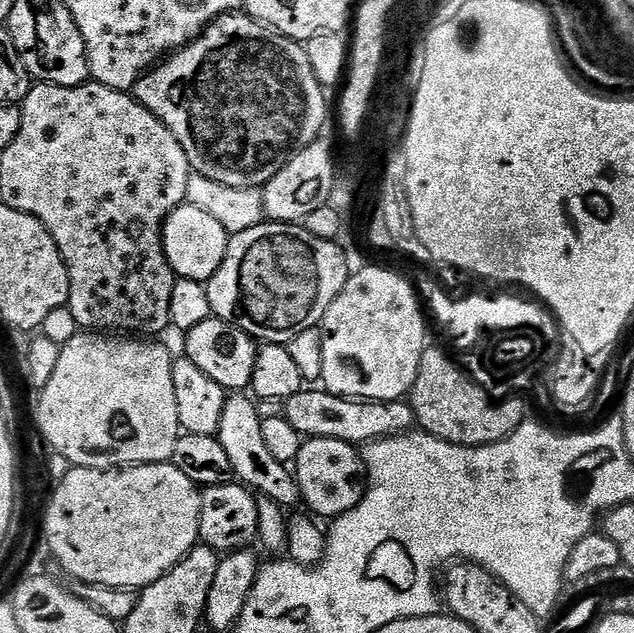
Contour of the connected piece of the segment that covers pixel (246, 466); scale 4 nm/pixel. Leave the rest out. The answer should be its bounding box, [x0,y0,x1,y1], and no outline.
[218,394,301,510]

